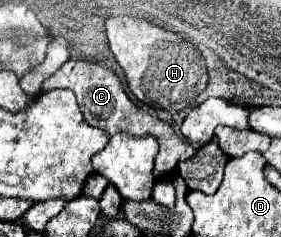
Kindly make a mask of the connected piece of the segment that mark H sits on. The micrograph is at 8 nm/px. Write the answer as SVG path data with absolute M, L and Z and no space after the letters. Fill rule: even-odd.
M110 17L106 21L110 49L126 73L128 87L146 105L166 111L190 109L208 85L206 61L198 47L174 31L138 17Z

